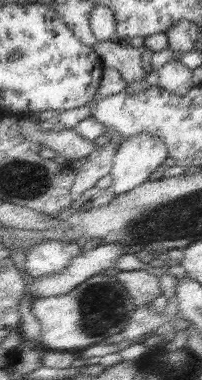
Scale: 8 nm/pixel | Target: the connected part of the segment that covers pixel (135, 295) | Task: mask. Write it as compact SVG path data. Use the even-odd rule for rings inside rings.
M120 270L114 276L129 293L136 307L151 304L162 295L159 278L147 270Z

